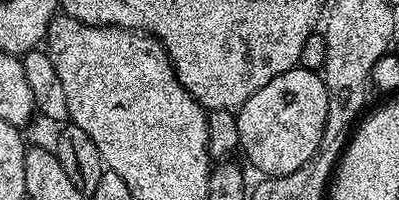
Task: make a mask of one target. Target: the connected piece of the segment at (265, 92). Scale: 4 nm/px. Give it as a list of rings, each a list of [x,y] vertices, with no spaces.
[[[296,66],[282,77],[274,77],[270,85],[262,85],[235,112],[238,121],[239,150],[261,171],[261,176],[285,175],[302,169],[318,149],[326,129],[328,90],[315,71]]]

